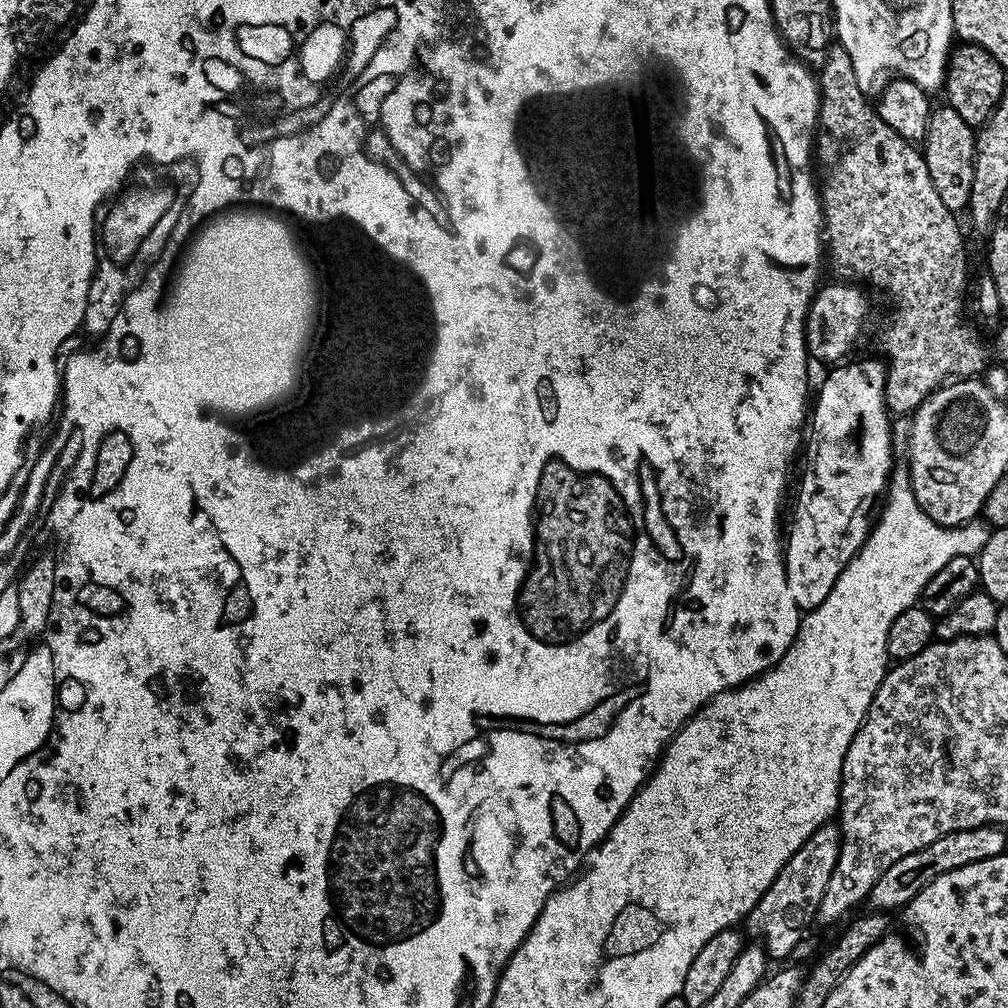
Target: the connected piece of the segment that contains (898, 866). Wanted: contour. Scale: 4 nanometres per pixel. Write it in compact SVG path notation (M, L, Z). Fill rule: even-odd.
M999 826L971 828L946 834L934 842L930 842L930 846L926 846L914 854L906 854L906 858L894 862L894 866L886 869L868 891L867 903L872 903L876 908L903 909L904 905L911 902L934 878L955 868L970 866L974 862L982 862L986 858L1005 855L1004 836L1006 836L1005 829Z

